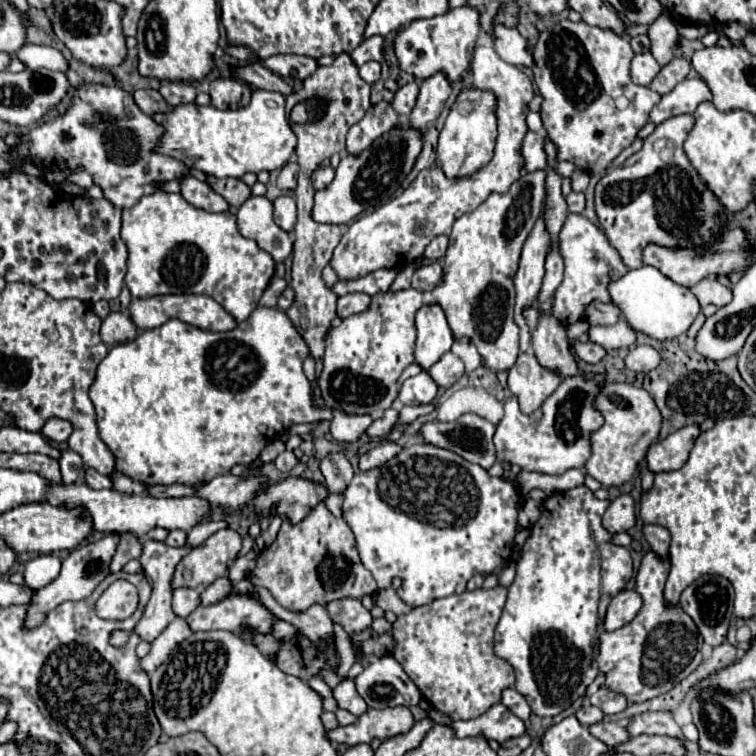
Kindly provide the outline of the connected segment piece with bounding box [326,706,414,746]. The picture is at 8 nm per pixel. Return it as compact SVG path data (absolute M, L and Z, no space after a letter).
M406 706L386 708L386 710L368 710L358 718L358 722L348 726L338 726L326 732L330 742L356 746L356 744L370 744L372 738L388 740L396 734L406 734L414 726L412 712Z

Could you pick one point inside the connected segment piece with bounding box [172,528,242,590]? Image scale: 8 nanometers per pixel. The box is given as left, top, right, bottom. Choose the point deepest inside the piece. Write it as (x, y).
(202, 565)

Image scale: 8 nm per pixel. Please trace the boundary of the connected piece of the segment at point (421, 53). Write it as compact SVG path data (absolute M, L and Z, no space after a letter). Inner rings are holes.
M464 6L452 8L440 16L412 20L394 38L394 52L400 68L412 74L416 80L428 78L428 74L436 74L436 70L444 70L444 74L448 74L448 82L456 84L466 74L472 60L472 52L480 32L478 18L480 14L476 8Z

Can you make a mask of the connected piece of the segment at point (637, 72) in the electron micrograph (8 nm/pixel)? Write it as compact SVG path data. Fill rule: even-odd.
M642 52L642 54L636 54L636 56L632 58L630 76L632 76L632 82L634 82L634 84L648 86L648 84L652 82L652 78L656 78L658 72L660 72L660 66L658 66L658 62L652 58L650 52Z

